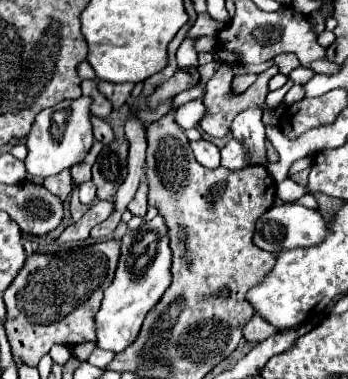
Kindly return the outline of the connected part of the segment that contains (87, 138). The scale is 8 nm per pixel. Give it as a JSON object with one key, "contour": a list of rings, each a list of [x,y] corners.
{"contour":[[[79,97],[71,101],[61,101],[53,107],[47,107],[35,117],[35,125],[31,127],[31,135],[27,135],[27,157],[23,159],[27,173],[37,177],[51,177],[61,173],[63,169],[69,169],[85,159],[87,151],[93,145],[93,133],[91,133],[91,115],[89,115],[89,97]]]}

